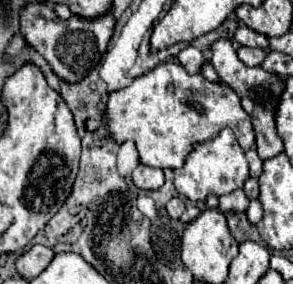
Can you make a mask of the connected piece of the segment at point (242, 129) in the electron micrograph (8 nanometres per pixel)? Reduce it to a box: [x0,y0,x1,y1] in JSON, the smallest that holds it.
[104,61,254,169]

